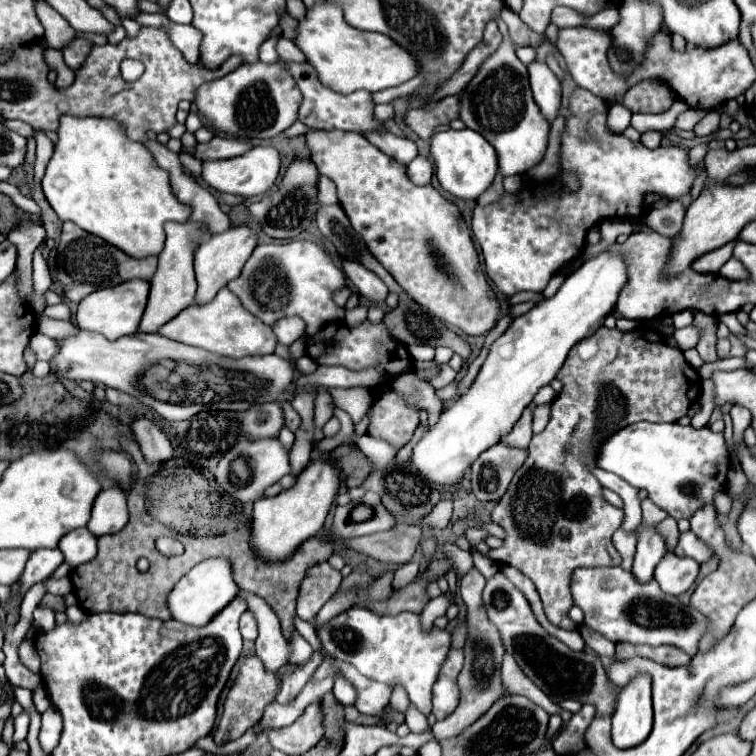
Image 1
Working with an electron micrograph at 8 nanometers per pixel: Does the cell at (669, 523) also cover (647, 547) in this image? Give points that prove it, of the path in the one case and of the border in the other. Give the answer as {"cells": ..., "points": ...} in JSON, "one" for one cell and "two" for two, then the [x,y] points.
{"cells":"two","points":[[655,526],[658,533],[660,533],[660,535],[664,538],[664,542],[666,543],[666,548],[668,552]]}

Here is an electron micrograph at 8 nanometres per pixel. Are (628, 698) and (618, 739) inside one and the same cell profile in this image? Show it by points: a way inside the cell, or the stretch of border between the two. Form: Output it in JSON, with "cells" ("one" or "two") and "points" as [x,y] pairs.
{"cells":"one","points":[[625,737]]}

